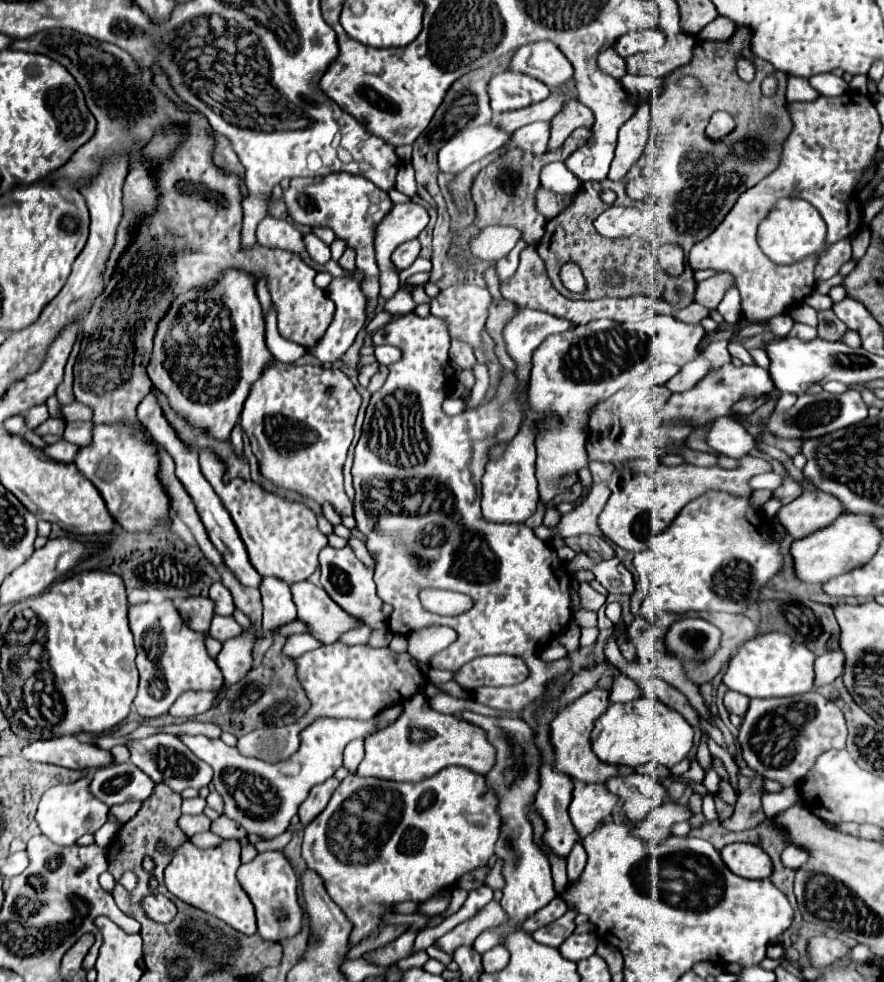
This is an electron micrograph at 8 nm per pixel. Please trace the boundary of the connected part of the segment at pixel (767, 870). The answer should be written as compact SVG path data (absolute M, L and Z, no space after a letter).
M728 844L722 848L724 864L738 876L748 880L766 880L772 874L770 856L756 844Z

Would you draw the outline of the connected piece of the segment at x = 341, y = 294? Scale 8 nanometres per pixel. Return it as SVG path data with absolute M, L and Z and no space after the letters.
M334 278L326 292L336 304L334 320L322 340L318 340L318 346L308 352L322 362L336 362L350 348L366 320L366 298L352 278Z

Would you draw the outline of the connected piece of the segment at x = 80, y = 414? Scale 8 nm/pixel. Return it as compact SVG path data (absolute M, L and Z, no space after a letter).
M72 402L68 406L62 406L62 414L66 418L66 422L74 422L74 420L90 420L92 418L92 408L82 404L82 402Z

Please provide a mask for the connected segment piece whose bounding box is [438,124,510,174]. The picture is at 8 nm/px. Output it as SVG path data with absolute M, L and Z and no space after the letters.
M484 124L472 129L464 128L440 148L438 166L442 172L460 174L470 164L498 150L508 138L510 134L506 134L504 130L492 124Z

